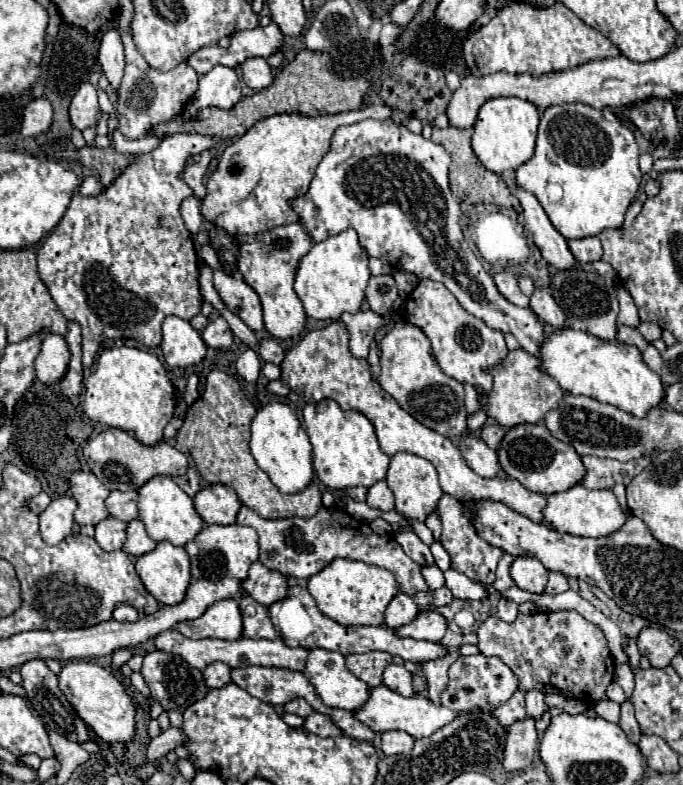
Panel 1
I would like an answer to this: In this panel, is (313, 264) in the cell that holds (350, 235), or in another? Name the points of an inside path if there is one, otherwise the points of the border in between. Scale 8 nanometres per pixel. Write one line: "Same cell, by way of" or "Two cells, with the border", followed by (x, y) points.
Same cell, by way of (338, 259), (311, 270)

